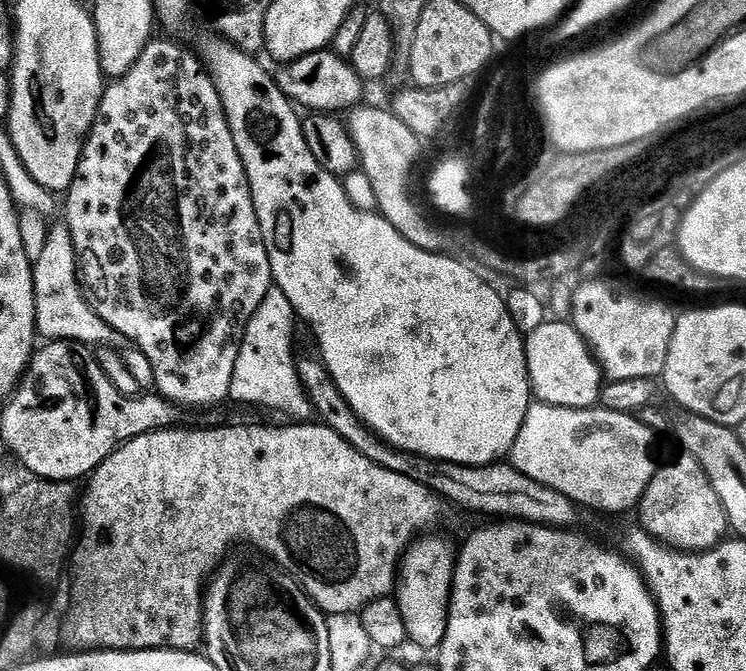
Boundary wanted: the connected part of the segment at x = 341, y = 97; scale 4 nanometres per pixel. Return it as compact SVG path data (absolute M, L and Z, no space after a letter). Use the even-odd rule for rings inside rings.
M335 51L311 52L281 68L284 69L280 73L275 73L275 82L289 101L301 109L312 108L308 110L316 114L344 114L363 101L360 99L364 96L365 81L352 69L351 63L345 57L337 56Z

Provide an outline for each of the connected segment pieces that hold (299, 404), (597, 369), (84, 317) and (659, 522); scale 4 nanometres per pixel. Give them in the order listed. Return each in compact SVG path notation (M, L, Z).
M272 287L262 306L252 316L240 340L240 353L234 366L232 379L233 401L240 404L257 404L260 408L273 408L285 412L293 421L308 422L313 419L314 409L302 382L298 378L296 356L292 352L292 331L298 325L298 313L290 298L281 288Z
M545 322L538 330L527 333L524 353L528 355L528 373L539 403L555 408L595 408L601 403L600 387L606 384L606 377L600 361L571 323Z
M66 224L53 229L47 238L46 247L39 262L33 267L36 300L36 329L41 337L48 340L72 340L89 346L107 346L123 349L127 340L106 323L104 318L86 302L80 283L80 270L76 247Z
M680 454L677 460L657 467L656 477L640 497L639 523L661 544L682 552L708 552L729 535L728 515L710 486L706 470L693 456Z

